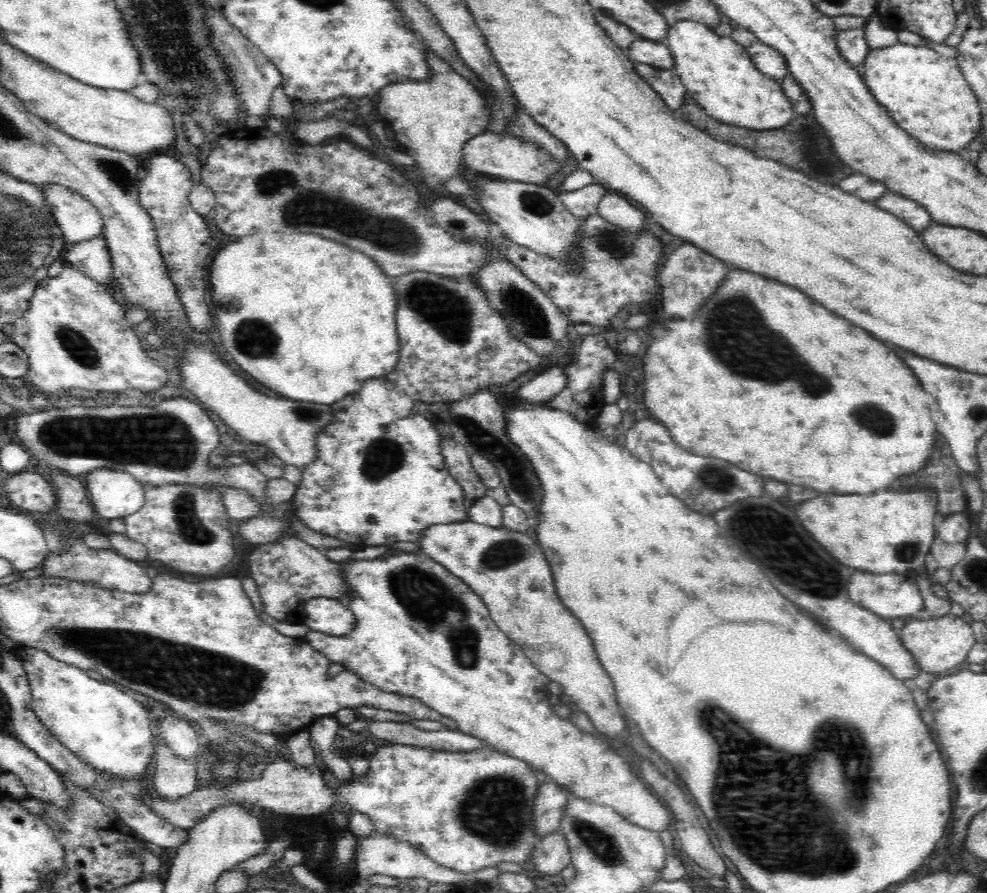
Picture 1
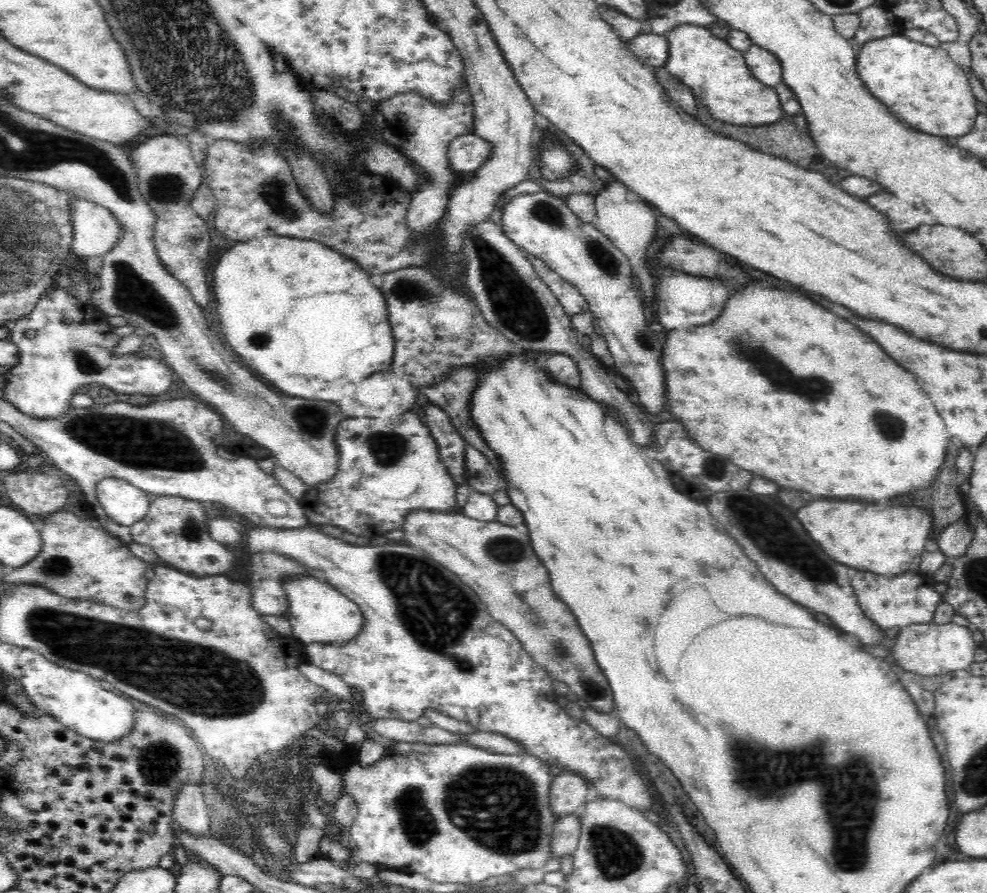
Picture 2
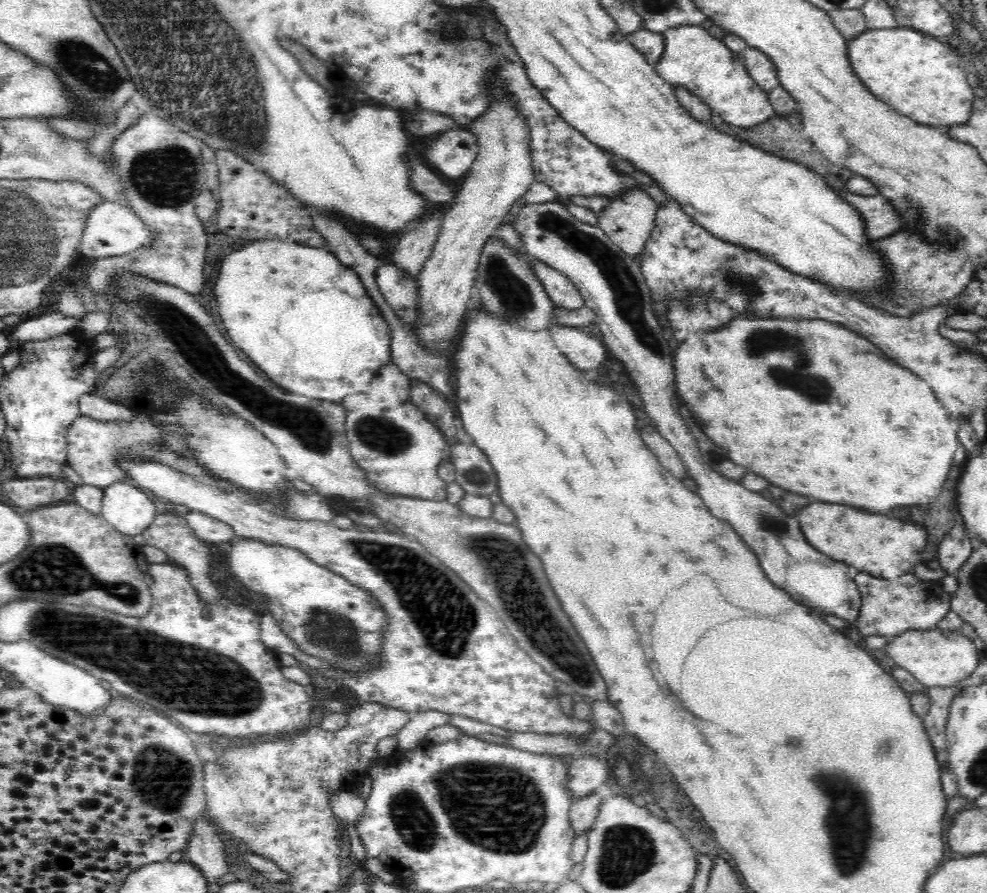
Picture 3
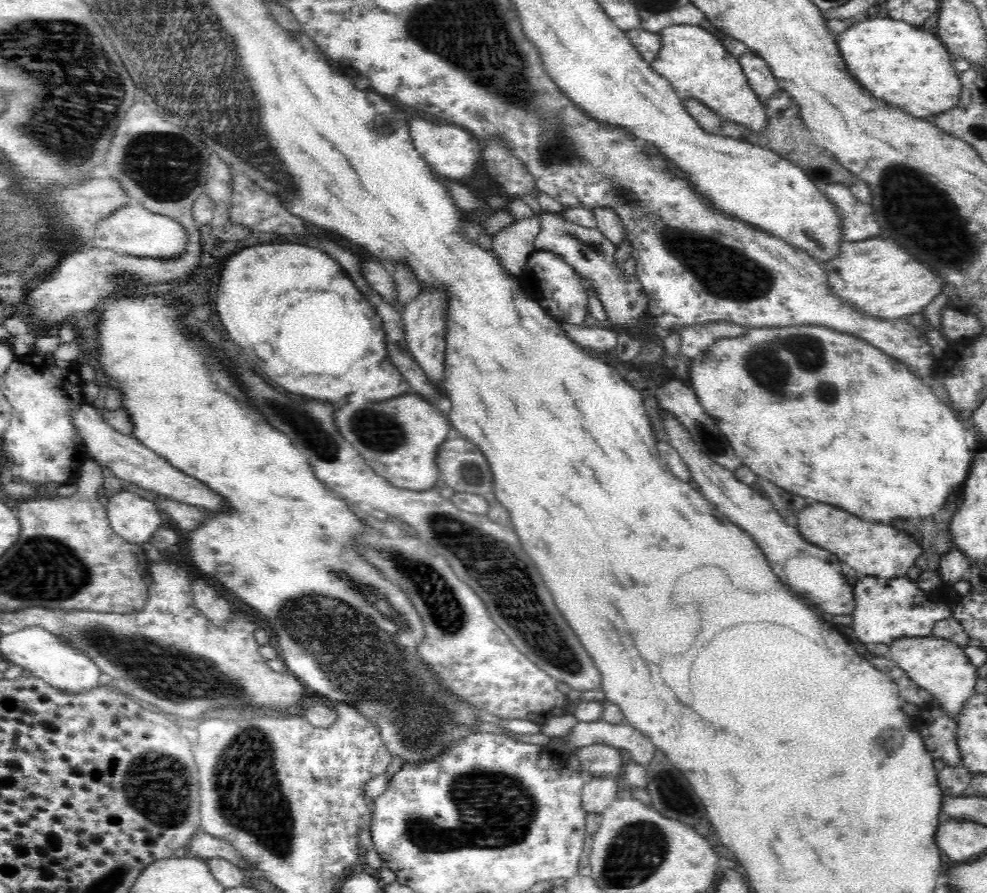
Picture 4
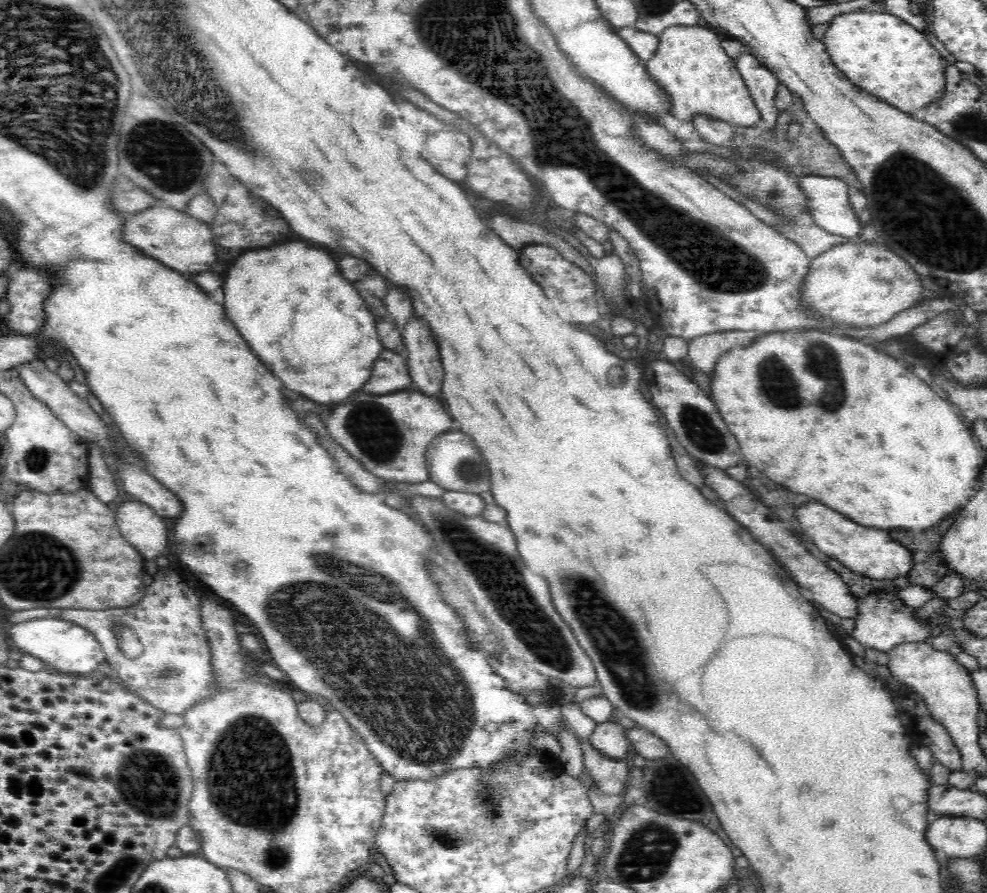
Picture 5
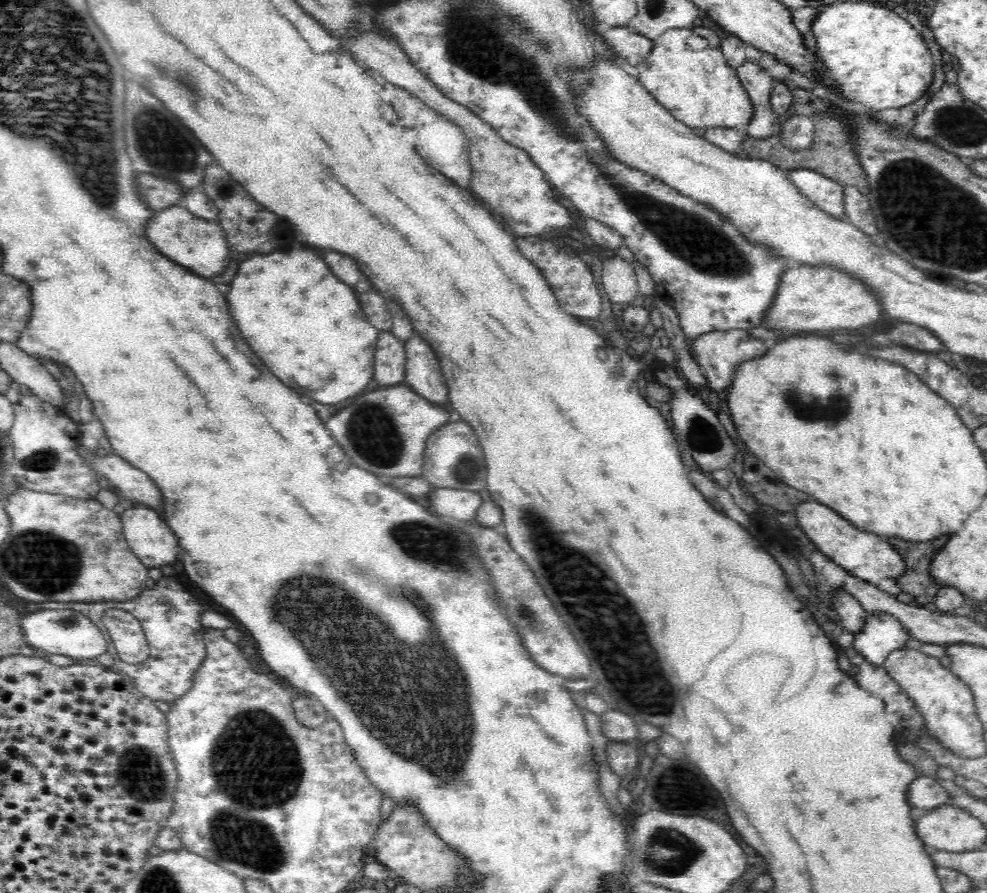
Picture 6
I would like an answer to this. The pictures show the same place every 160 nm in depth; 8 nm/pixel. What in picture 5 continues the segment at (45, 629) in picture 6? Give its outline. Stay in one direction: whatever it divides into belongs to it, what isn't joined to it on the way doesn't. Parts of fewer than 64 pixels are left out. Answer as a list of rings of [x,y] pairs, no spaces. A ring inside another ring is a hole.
[[[37,618],[13,624],[6,630],[13,650],[20,650],[46,663],[46,670],[84,678],[97,674],[98,666],[105,661],[105,652],[92,634],[60,619]]]

